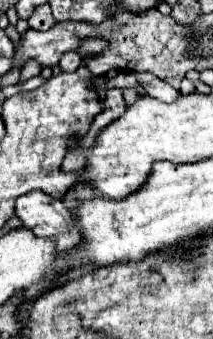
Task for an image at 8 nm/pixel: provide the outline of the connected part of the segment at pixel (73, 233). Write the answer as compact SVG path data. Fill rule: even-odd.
M36 190L18 198L16 216L26 228L34 230L34 234L54 236L58 240L58 250L70 250L70 246L78 242L78 230L74 230L72 212L48 194Z

